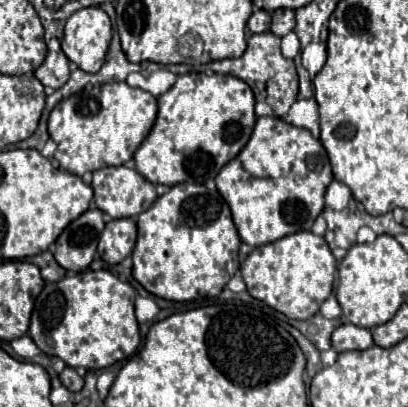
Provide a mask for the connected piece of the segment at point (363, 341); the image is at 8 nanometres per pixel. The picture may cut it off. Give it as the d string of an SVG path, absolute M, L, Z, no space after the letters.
M350 322L342 324L340 328L336 328L336 332L332 334L332 348L336 352L348 352L348 350L366 350L370 348L372 342L372 334L368 328L360 328L354 326Z

